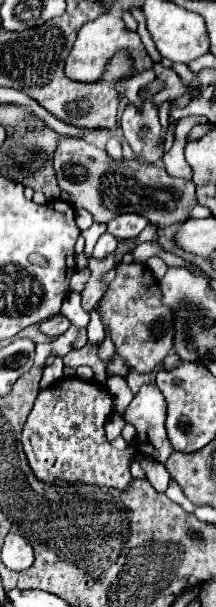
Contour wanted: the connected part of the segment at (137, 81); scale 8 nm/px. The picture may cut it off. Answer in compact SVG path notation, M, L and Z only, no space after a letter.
M153 70L143 71L139 75L125 77L121 81L125 86L125 96L129 102L133 103L138 109L142 108L142 101L140 100L138 93L140 87L144 87L152 82L156 78Z

